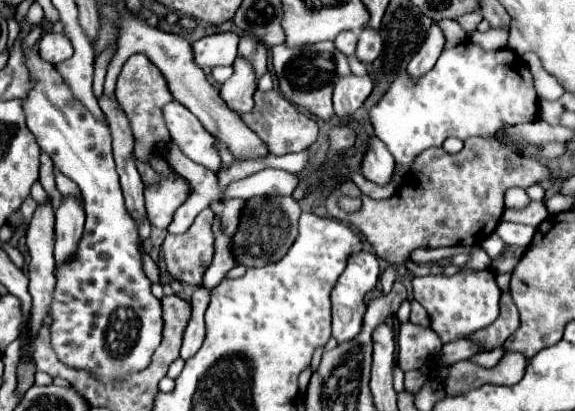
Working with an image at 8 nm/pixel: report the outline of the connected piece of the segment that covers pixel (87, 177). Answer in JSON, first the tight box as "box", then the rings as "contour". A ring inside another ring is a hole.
{"box":[24,49,164,379],"contour":[[[34,49],[24,51],[26,65],[32,73],[34,87],[24,99],[26,123],[34,133],[42,151],[46,151],[54,165],[68,175],[84,195],[86,207],[86,225],[84,239],[80,239],[80,247],[76,255],[64,263],[64,267],[56,267],[56,287],[52,295],[52,307],[48,309],[48,317],[52,317],[52,347],[56,347],[56,355],[68,367],[80,367],[84,371],[92,371],[96,379],[124,379],[136,371],[142,371],[152,361],[156,347],[160,345],[164,319],[160,299],[152,295],[152,281],[146,277],[142,269],[142,237],[138,233],[136,223],[128,215],[124,207],[124,197],[118,181],[118,173],[114,169],[112,159],[112,137],[106,123],[96,121],[72,95],[72,91],[64,85],[62,77],[54,69],[54,65],[40,59]]]}

